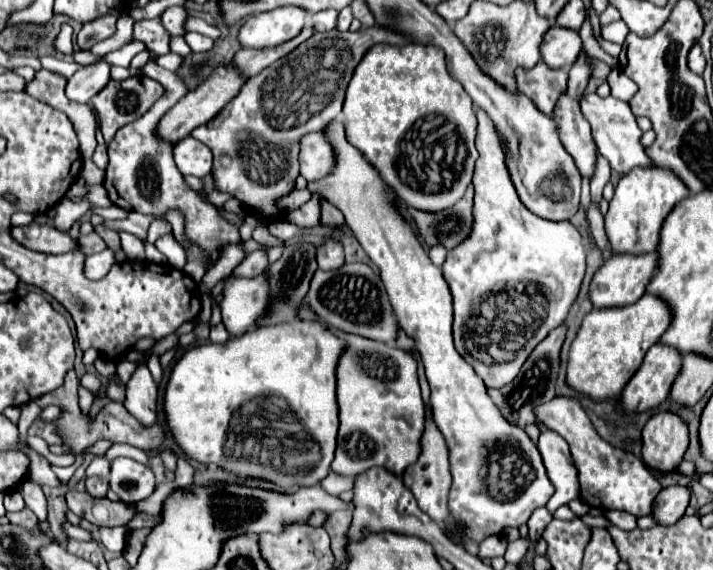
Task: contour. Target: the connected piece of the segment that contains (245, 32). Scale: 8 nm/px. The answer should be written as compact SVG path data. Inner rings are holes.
M279 7L267 13L247 17L241 25L237 41L245 49L275 47L295 37L305 25L307 11L299 7Z

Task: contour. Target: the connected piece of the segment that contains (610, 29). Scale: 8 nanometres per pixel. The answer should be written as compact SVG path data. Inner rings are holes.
M617 21L617 23L611 23L611 25L601 27L601 37L605 37L607 41L615 42L621 45L624 43L628 32L629 29L623 21Z

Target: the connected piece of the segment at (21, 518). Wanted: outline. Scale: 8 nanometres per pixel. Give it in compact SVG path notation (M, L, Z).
M26 507L26 511L7 512L7 518L10 523L32 529L37 526L38 519L36 515Z

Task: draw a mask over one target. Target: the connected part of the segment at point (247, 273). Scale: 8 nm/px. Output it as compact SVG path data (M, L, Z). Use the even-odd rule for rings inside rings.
M257 249L237 269L234 269L231 275L235 277L253 277L253 275L263 273L263 269L267 269L267 253L263 249Z

